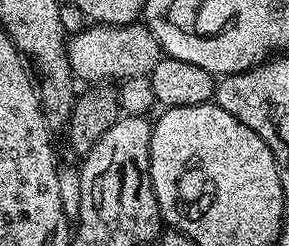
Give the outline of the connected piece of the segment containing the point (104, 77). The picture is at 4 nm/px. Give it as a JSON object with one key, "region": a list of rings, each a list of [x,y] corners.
{"region":[[[91,24],[74,35],[66,43],[66,47],[72,75],[79,80],[84,78],[87,84],[107,84],[112,80],[122,80],[142,74],[150,75],[151,69],[158,64],[160,58],[164,57],[159,42],[145,24],[127,26]]]}

